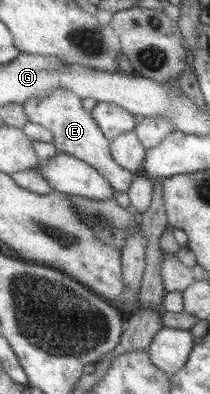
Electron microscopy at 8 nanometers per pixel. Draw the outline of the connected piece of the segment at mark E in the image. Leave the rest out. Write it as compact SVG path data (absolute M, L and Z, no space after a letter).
M56 89L54 93L44 99L30 99L23 105L30 122L41 124L52 131L53 144L56 145L59 154L72 155L89 163L110 181L116 193L121 191L127 193L136 173L128 171L114 160L110 141L94 120L92 111L84 109L84 103L80 97L76 97L76 94L72 93L70 89Z

